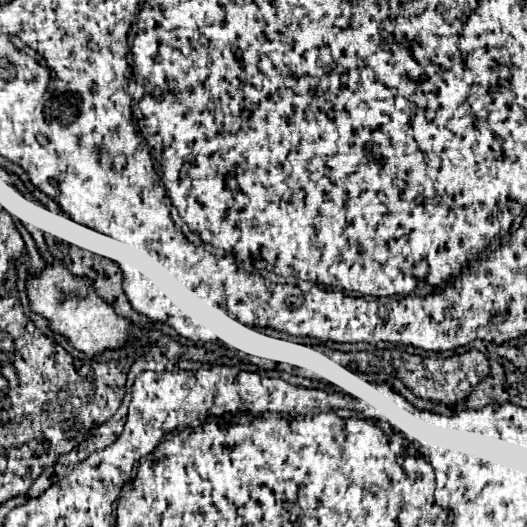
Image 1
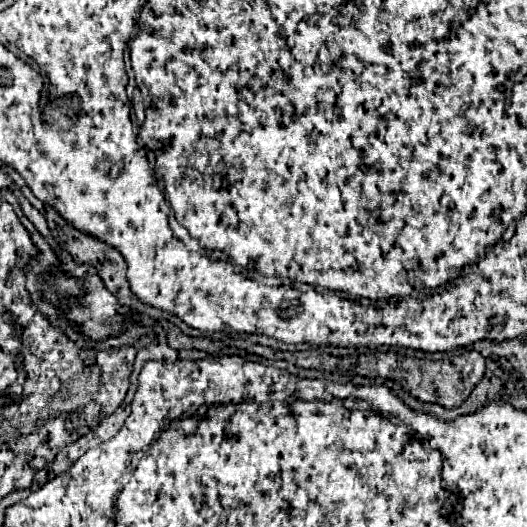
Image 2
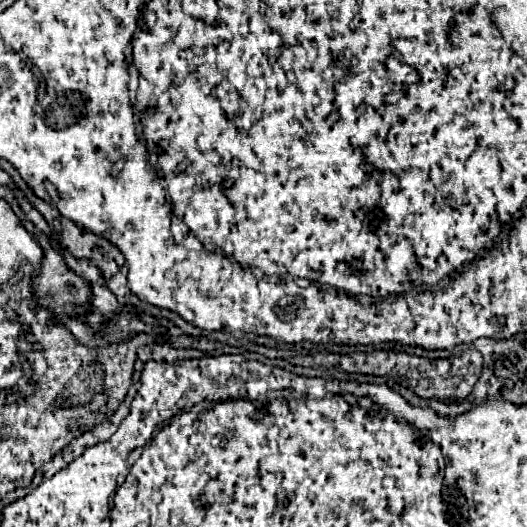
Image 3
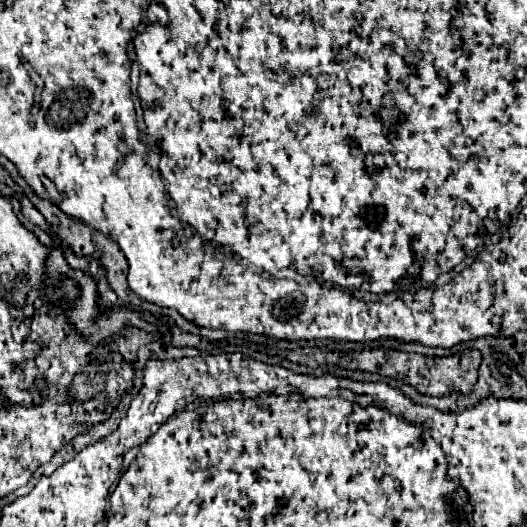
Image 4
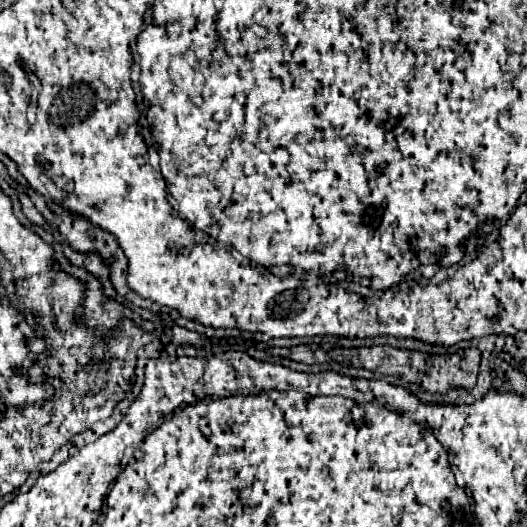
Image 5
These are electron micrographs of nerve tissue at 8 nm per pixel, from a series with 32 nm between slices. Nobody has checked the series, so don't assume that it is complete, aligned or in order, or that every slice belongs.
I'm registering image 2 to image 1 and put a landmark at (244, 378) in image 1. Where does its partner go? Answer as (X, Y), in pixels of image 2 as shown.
(249, 369)

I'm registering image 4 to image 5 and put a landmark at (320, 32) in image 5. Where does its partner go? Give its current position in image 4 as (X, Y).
(320, 32)

